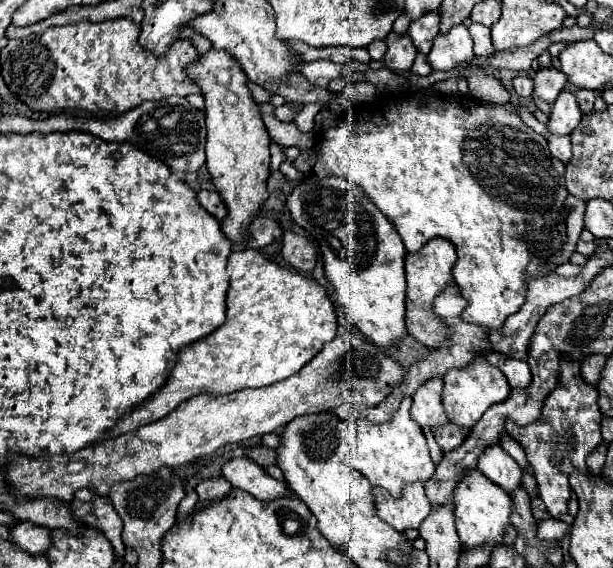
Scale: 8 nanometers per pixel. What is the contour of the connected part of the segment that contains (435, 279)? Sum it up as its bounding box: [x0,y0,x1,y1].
[405,239,457,349]

